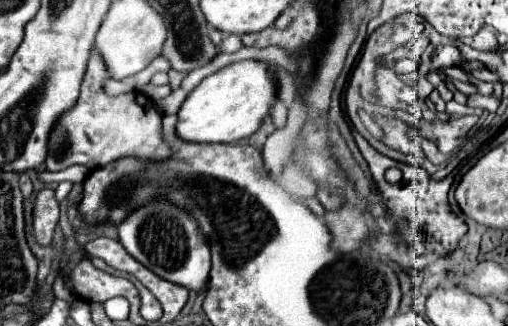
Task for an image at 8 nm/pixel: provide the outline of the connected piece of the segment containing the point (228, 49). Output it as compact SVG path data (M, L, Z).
M225 35L223 41L221 41L221 51L223 53L235 53L241 47L243 47L243 43L241 43L241 39L237 35Z

